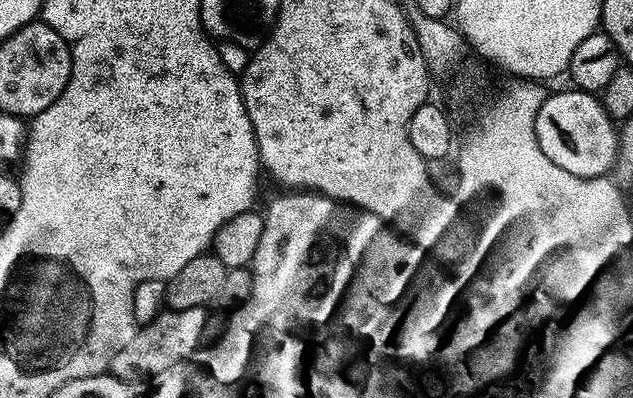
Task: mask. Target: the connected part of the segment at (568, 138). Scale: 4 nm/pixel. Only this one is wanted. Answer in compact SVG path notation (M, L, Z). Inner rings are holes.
M570 89L548 94L546 101L537 109L535 118L535 136L537 145L541 145L541 153L553 161L553 165L565 169L565 173L573 173L577 177L598 179L606 176L615 165L615 149L617 146L617 127L605 113L602 102L592 92Z

